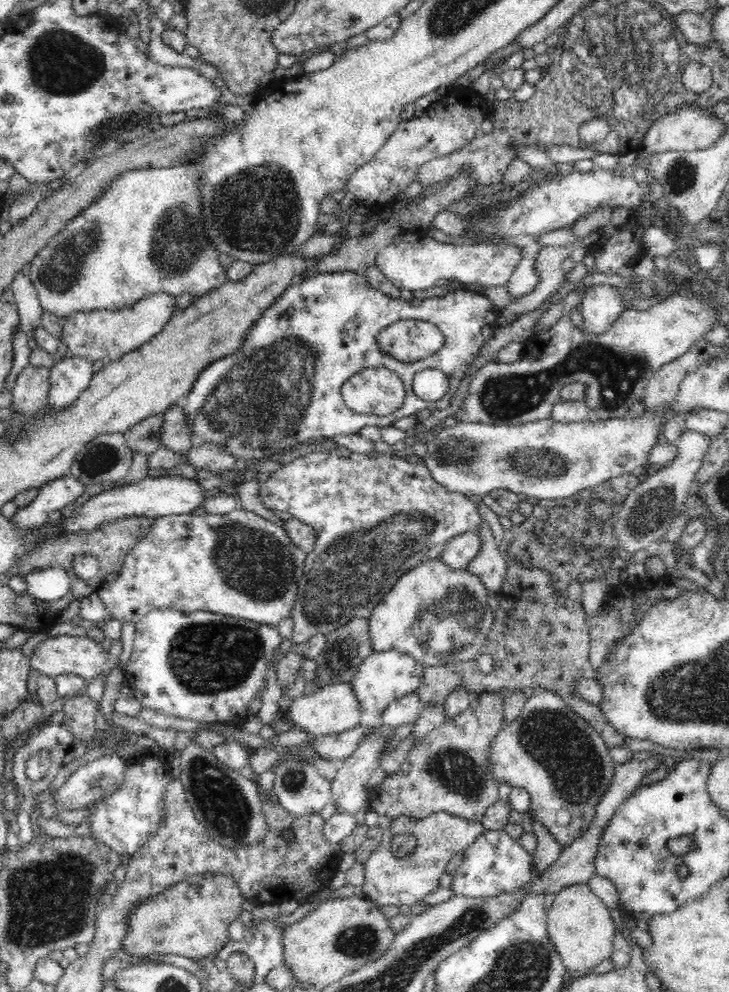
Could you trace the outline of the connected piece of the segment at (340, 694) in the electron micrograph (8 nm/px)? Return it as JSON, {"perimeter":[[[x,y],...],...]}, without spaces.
{"perimeter":[[[340,681],[309,689],[302,697],[297,700],[293,699],[288,710],[288,715],[290,715],[294,726],[300,727],[302,731],[308,733],[310,740],[320,735],[340,734],[356,728],[360,724],[362,714],[360,702],[354,695],[354,687],[350,681]]]}

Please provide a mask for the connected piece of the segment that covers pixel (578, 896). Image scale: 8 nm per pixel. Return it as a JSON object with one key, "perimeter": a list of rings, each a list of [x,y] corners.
{"perimeter":[[[571,884],[557,892],[548,914],[548,935],[565,968],[578,975],[578,968],[598,966],[613,952],[616,926],[606,904],[588,886]]]}

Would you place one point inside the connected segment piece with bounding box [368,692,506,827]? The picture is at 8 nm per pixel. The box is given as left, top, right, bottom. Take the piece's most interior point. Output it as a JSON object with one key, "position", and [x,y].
{"position":[449,770]}

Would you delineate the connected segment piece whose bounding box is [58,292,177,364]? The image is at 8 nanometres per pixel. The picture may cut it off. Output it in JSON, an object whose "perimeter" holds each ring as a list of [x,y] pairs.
{"perimeter":[[[159,292],[145,296],[142,300],[136,301],[136,304],[117,311],[102,309],[74,312],[68,318],[60,318],[59,323],[62,324],[63,330],[58,339],[68,344],[69,353],[74,356],[87,358],[92,362],[102,360],[108,364],[152,340],[177,312],[175,308],[176,297]]]}

